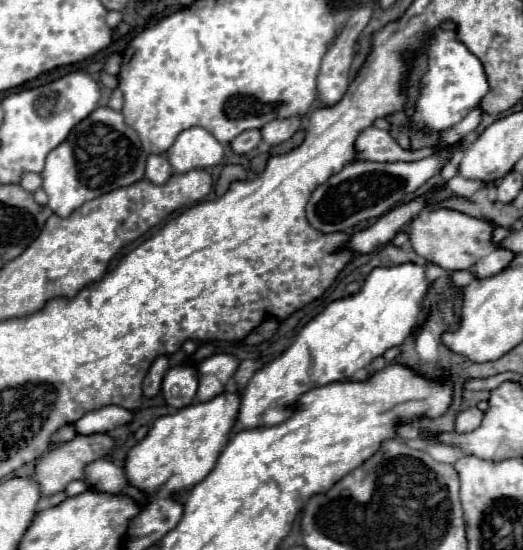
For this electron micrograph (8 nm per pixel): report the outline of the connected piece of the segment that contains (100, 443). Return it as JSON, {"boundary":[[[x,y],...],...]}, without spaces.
{"boundary":[[[76,434],[72,440],[52,448],[46,456],[40,458],[38,466],[36,466],[36,472],[32,474],[32,478],[40,484],[40,492],[42,496],[52,496],[60,490],[64,490],[70,482],[74,480],[84,480],[86,478],[86,468],[100,460],[100,458],[106,458],[110,454],[110,450],[116,446],[116,440],[108,434],[90,434],[90,436],[84,436],[84,434]]]}

